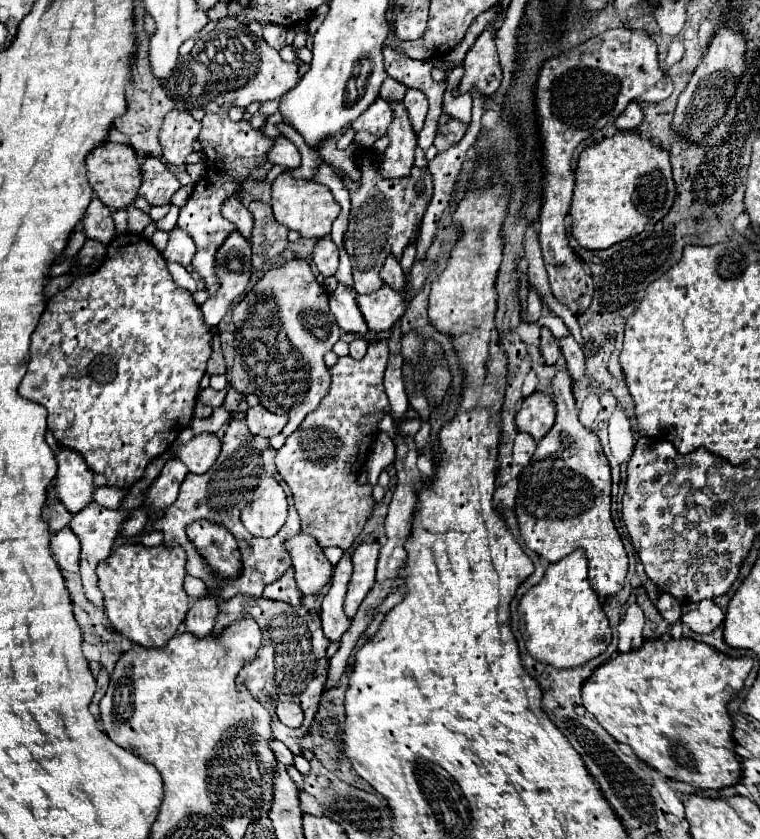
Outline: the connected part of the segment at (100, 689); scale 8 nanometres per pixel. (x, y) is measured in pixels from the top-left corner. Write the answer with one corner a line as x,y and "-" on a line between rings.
101,666
101,672
99,672
99,676
97,676
97,692
95,692
95,696
93,696
93,702
95,702
95,704
99,704
99,700
105,696
107,686
109,686
109,674
107,674
107,670

